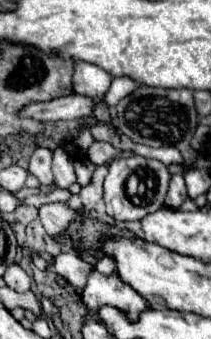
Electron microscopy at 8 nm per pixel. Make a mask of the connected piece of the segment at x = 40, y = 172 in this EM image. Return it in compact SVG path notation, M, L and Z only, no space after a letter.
M37 147L29 161L29 173L33 173L41 185L53 185L53 173L51 173L51 157L53 151L47 147Z

